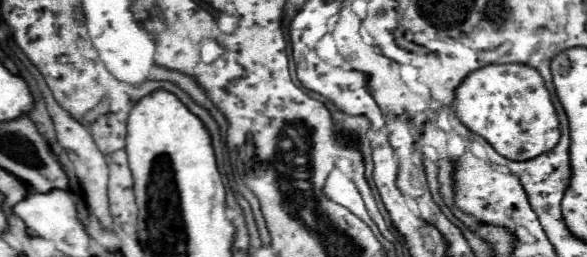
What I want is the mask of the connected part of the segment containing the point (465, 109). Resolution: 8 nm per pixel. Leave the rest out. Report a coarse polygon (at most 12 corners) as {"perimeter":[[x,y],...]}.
{"perimeter":[[489,64],[455,90],[471,132],[509,160],[561,138],[543,78]]}

